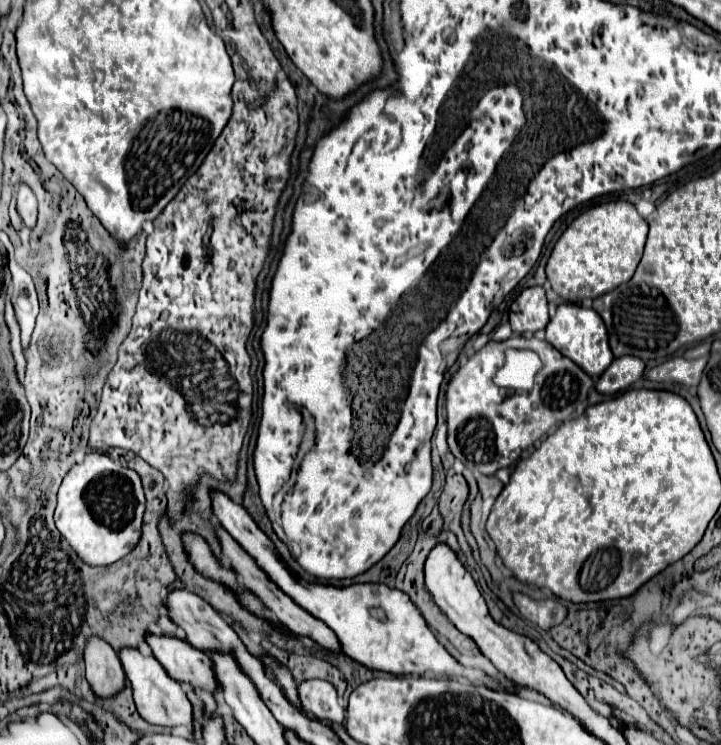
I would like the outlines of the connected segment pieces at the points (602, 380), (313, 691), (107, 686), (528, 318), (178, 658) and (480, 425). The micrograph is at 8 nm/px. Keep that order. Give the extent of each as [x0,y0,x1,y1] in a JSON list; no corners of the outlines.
[[595,357,645,395],[299,679,345,723],[83,637,125,695],[509,287,549,333],[145,633,219,695],[447,335,593,475]]

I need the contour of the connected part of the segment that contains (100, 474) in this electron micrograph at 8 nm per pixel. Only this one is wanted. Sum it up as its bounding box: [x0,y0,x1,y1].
[55,451,145,565]

